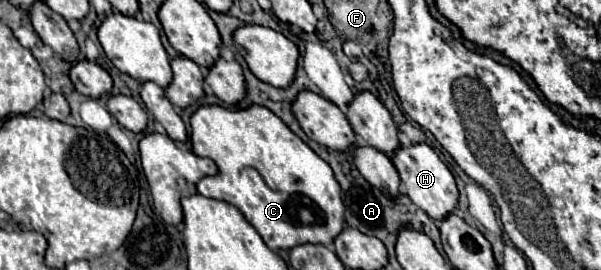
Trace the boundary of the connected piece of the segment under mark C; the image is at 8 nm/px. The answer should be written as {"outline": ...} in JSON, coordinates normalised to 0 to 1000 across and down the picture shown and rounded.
{"outline":[[[346,385],[319,422],[316,467],[319,563],[353,585],[363,615],[363,644],[329,667],[326,704],[343,733],[389,756],[446,919],[483,926],[509,896],[546,911],[569,859],[572,756],[552,622],[456,415],[429,385],[413,400]]]}

